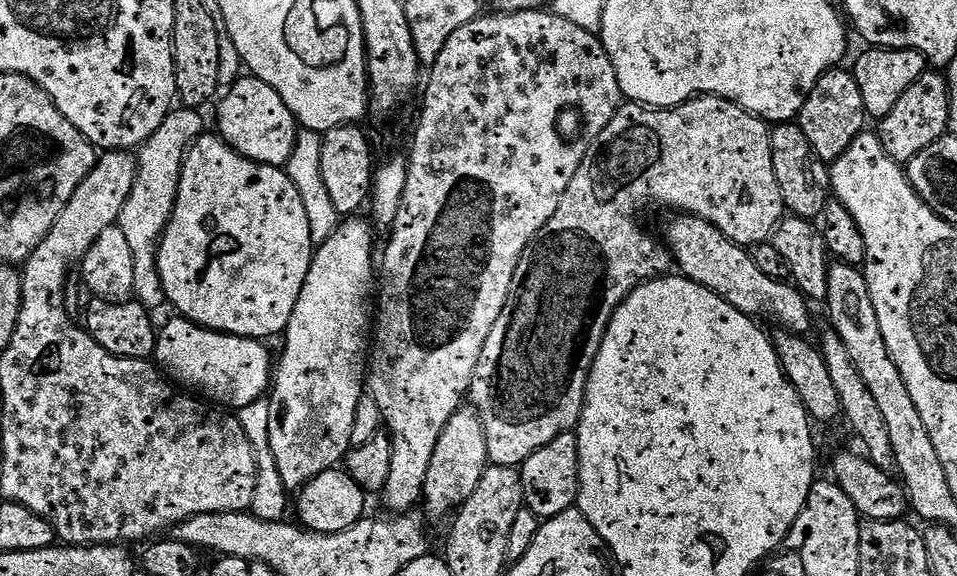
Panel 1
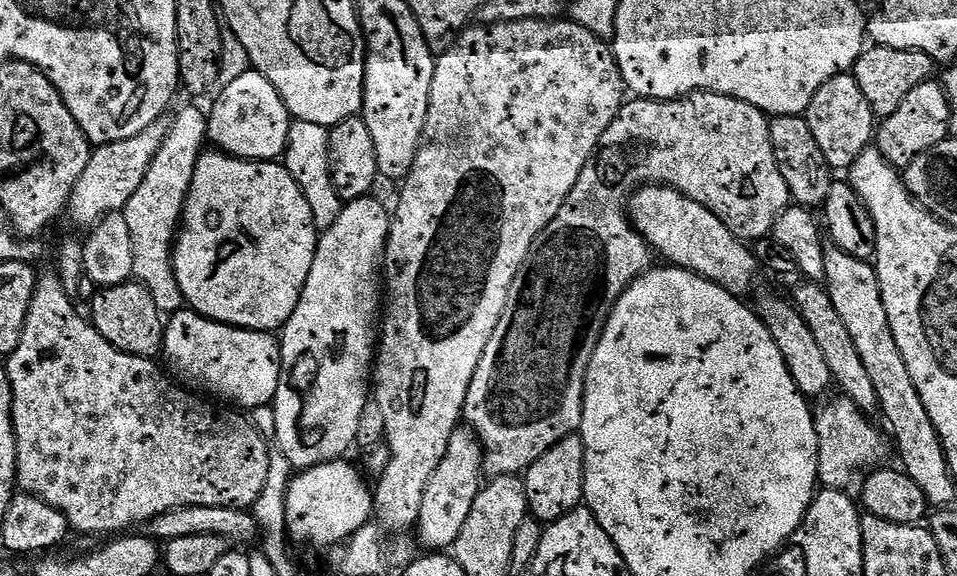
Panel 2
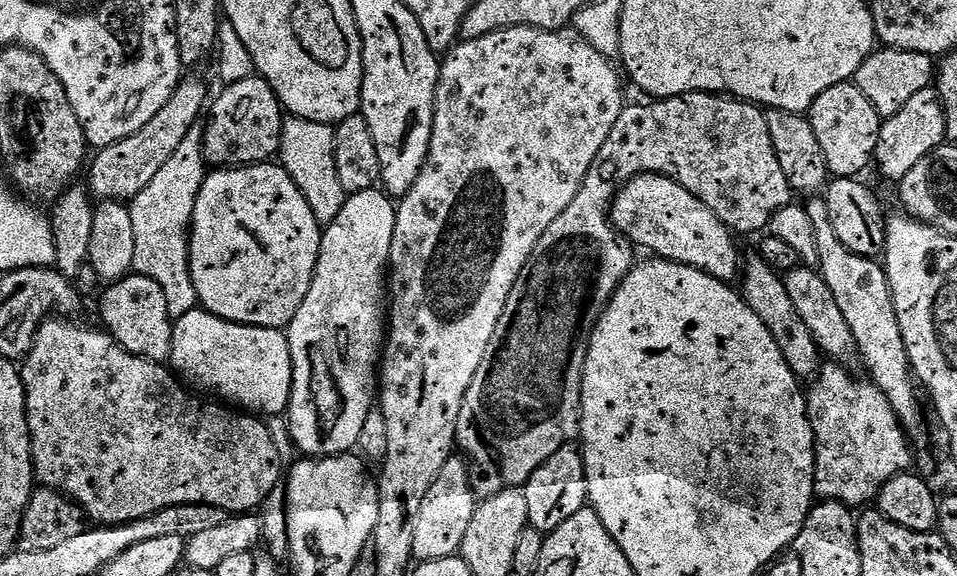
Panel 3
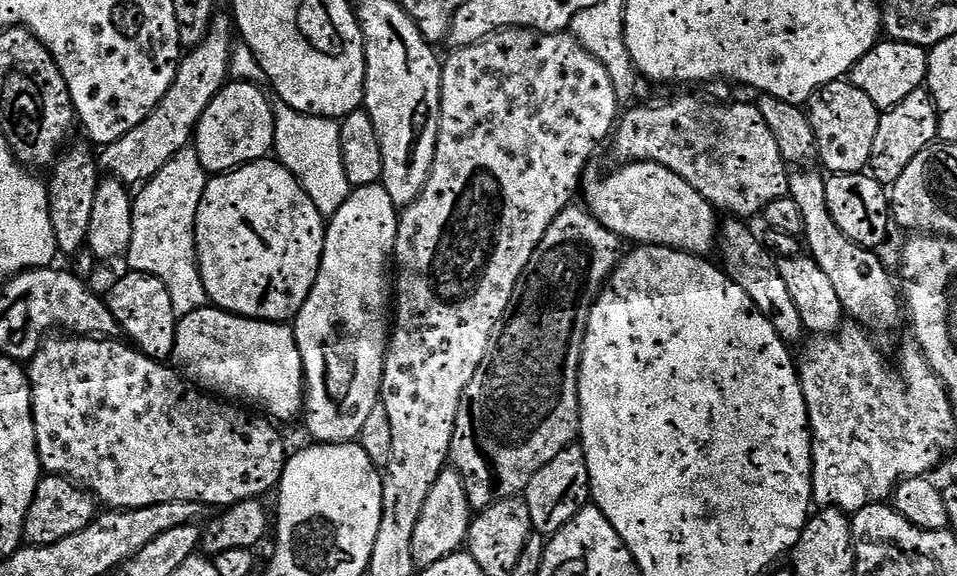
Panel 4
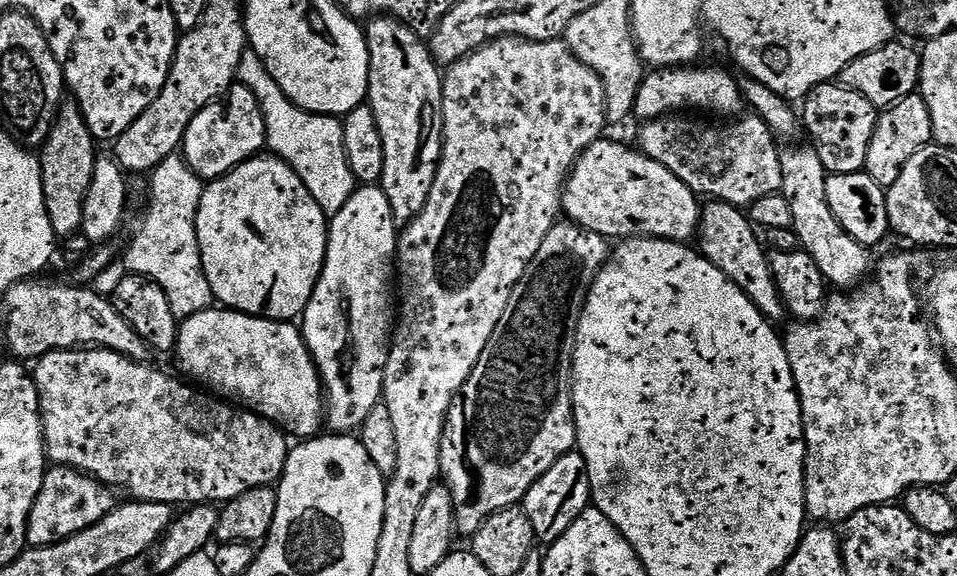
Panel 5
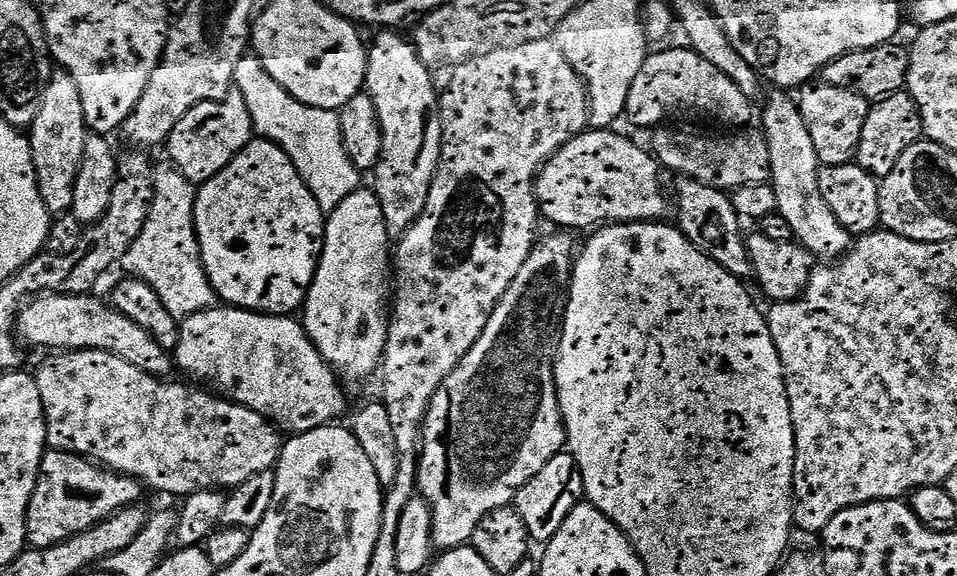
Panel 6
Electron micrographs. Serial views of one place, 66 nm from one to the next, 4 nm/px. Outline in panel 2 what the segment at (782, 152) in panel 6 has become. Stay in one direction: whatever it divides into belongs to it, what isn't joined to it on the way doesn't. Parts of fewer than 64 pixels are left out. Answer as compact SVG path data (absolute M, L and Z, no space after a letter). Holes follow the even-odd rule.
M835 246L825 247L824 253L824 280L834 302L834 310L838 310L838 318L842 318L846 330L850 330L850 338L854 338L854 346L858 346L858 354L874 382L879 409L884 410L883 419L896 420L896 424L900 424L900 420L916 420L916 416L926 415L926 412L920 412L922 398L910 378L910 370L906 370L906 362L888 325L875 267L869 261L846 254Z

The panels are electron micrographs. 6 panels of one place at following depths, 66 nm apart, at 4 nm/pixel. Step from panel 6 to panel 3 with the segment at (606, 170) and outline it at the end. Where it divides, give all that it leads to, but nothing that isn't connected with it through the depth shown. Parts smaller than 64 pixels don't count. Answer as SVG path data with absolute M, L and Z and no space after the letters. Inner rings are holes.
M645 172L632 177L617 191L610 205L610 219L612 227L623 239L631 242L637 249L645 248L648 251L645 253L653 257L697 268L710 274L715 280L725 282L732 282L732 279L735 281L741 271L742 256L741 253L736 253L733 233L718 218L718 214L710 210L710 206L694 198L694 194L682 187L679 180L671 180L658 172Z

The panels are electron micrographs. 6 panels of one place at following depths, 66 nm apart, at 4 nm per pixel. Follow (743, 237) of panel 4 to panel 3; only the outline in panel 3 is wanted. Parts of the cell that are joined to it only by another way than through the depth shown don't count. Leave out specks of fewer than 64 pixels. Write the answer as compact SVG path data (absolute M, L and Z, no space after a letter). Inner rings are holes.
M758 254L745 255L742 260L742 279L738 288L750 310L754 310L754 314L762 318L762 326L766 326L774 342L778 342L778 350L782 350L782 358L786 358L792 373L798 378L815 377L822 367L822 353L816 344L814 334L810 334L806 322L802 322L802 318L798 315L790 294L786 294L783 275L774 271Z

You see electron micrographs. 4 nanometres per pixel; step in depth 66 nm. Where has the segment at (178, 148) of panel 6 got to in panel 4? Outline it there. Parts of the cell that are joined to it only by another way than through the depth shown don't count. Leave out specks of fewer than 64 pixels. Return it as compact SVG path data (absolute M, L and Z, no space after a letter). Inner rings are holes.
M228 82L210 102L196 124L194 147L198 162L209 174L223 174L265 159L274 148L273 101L264 97L256 82Z

